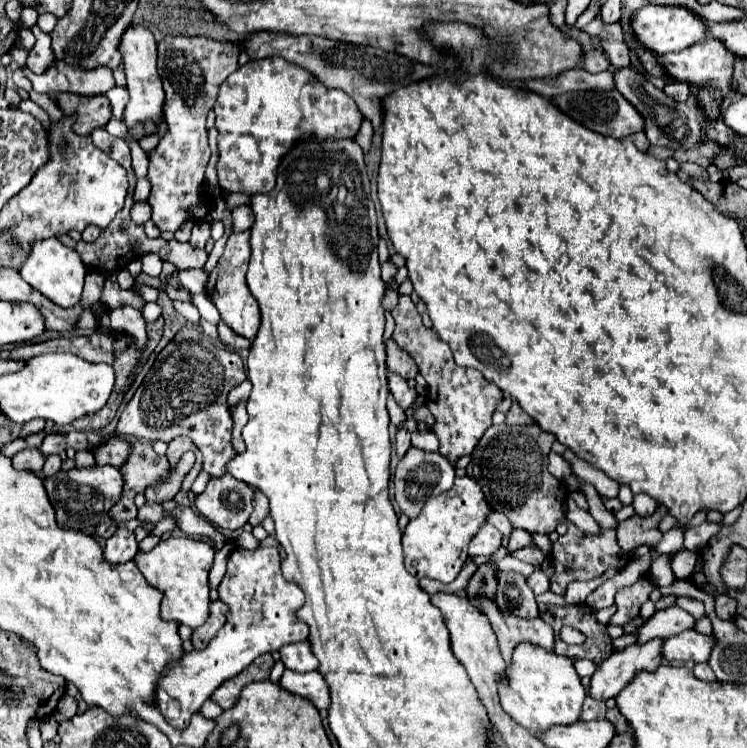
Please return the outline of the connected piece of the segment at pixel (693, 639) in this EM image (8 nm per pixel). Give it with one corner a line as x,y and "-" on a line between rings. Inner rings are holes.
684,631
680,635
672,635
662,643
662,657
670,663
674,661
694,661
704,663
714,647
714,637
702,635
698,631

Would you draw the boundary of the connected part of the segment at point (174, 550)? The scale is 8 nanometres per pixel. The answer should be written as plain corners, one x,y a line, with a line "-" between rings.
170,537
160,541
152,551
138,553
134,559
140,573
146,581
164,593
160,603
160,617
164,621
176,621
180,625
188,625
192,629
200,627
208,619
208,571
214,561
214,547
210,543
190,539
190,537

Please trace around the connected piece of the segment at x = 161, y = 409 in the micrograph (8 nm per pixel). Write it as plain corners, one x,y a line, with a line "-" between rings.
182,327
158,353
142,385
126,403
118,421
118,433
130,443
136,439
168,443
178,435
186,435
202,451
206,473
222,477
226,463
236,457
230,443
232,419
226,399
230,389
244,379
244,363
236,351
216,347
198,327

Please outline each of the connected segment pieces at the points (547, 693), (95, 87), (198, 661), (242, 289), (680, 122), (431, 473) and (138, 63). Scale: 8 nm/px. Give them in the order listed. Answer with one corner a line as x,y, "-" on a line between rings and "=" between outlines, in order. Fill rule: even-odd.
518,643
514,647
512,663
506,665
498,685
502,709
528,731
544,731
554,725
576,723
586,697
574,661
570,657
558,657
556,653
532,643
=
14,46
10,51
12,60
32,81
34,91
38,93
68,91
84,97
94,97
94,95
106,95
114,87
112,71
108,71
106,67
98,67
96,71
80,71
80,67
68,67
68,63
56,61
46,73
36,75
26,65
28,56
28,52
24,52
26,49
=
276,547
254,551
234,549
228,557
228,571
218,587
220,599
230,607
226,625
202,651
184,653
182,659
166,663
156,687
156,705
174,728
184,729
202,703
226,679
236,677
252,659
262,653
278,651
288,643
308,639
308,625
296,619
296,607
304,603
304,593
294,583
282,579
280,553
=
250,231
232,233
226,243
224,255
220,257
218,265
210,273
210,281
206,285
206,291
212,299
212,303
220,309
222,321
230,329
234,329
238,335
252,341
256,337
256,331
260,325
260,309
256,307
256,299
252,297
252,293
248,291
248,285
246,285
248,261
250,261
=
630,67
614,71
614,83
616,89
628,99
628,103
632,103
636,111
644,117
644,133
652,145
664,145
672,149
690,149
694,145
700,145
700,119
696,119
696,111
692,107
672,99
664,91
658,91
652,83
648,83
638,71
=
410,447
406,451
406,455
400,459
396,473
394,473
396,503
404,515
414,519
422,511
422,507
430,495
440,495
440,493
448,491
452,487
452,483
454,483
454,465
444,455
440,455
438,451
430,453
430,451
=
132,23
122,33
118,51
122,55
124,73
126,73
126,87
130,93
130,101
124,111
126,127
132,127
132,123
140,123
144,119
162,119
164,91
162,91
162,83
160,83
160,73
156,71
156,41
154,41
152,31
148,31
140,23

